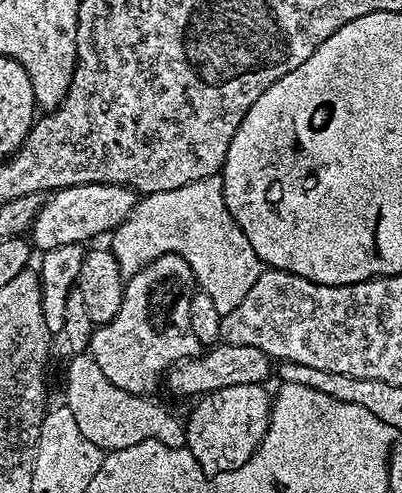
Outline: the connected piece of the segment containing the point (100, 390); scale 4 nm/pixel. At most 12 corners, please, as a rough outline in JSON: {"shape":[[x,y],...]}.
{"shape":[[91,353],[64,370],[64,402],[100,450],[185,445],[160,402],[106,380]]}

